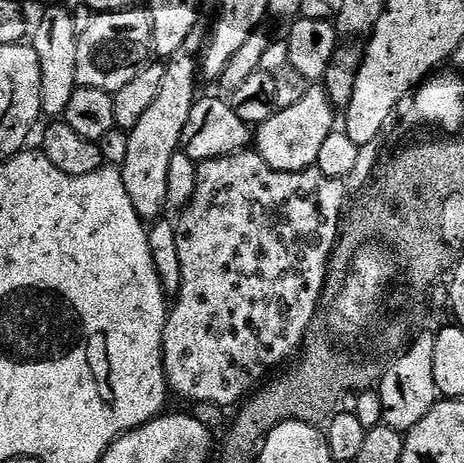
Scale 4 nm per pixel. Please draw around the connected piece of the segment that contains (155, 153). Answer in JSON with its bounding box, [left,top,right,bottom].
[119,25,205,221]

